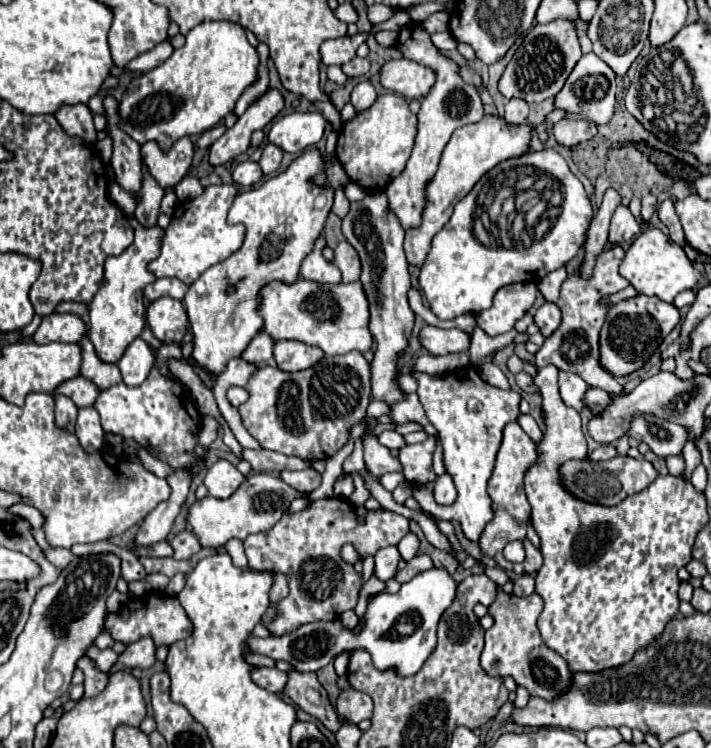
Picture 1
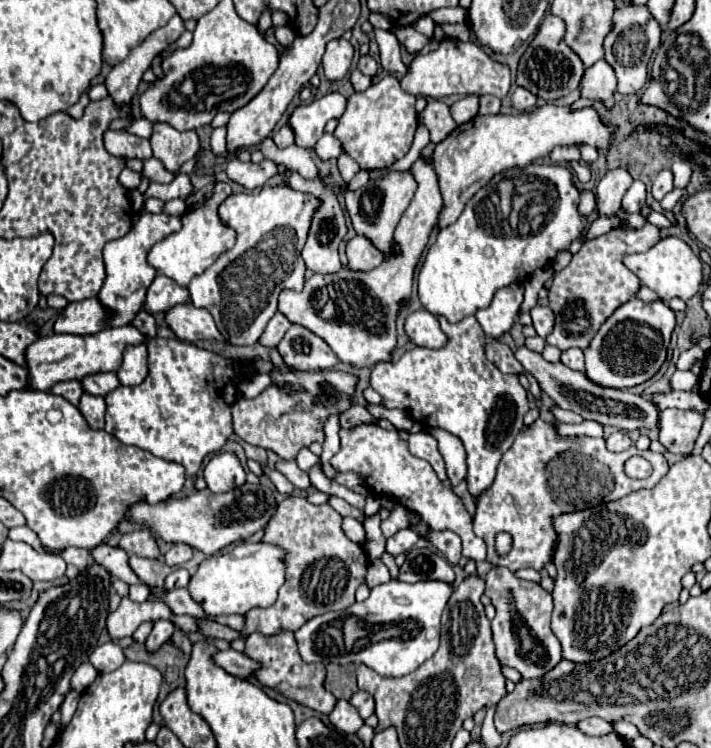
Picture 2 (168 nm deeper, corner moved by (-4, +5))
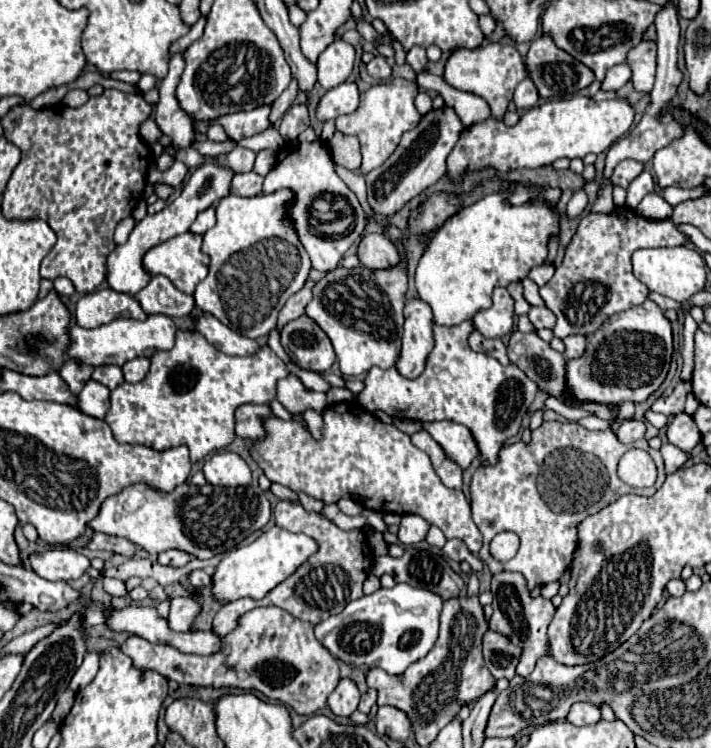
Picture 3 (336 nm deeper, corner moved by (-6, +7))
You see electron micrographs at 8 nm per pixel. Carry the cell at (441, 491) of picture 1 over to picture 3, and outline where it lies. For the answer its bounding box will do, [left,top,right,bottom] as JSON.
[423,421,479,469]

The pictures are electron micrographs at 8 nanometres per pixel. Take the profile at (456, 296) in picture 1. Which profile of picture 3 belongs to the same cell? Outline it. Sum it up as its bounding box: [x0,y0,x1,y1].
[415,183,559,325]

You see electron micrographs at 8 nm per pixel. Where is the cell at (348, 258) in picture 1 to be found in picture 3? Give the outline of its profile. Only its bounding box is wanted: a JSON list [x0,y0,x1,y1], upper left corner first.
[357,233,401,269]

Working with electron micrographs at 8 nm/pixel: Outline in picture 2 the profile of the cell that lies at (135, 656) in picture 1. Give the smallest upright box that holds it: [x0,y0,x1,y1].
[145,619,175,653]

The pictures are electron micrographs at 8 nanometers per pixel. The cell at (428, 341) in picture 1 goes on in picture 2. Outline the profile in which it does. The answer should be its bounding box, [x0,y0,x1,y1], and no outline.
[405,311,449,349]

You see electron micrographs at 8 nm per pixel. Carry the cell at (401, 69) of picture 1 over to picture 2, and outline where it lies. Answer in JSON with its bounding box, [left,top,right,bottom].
[401,39,511,99]

